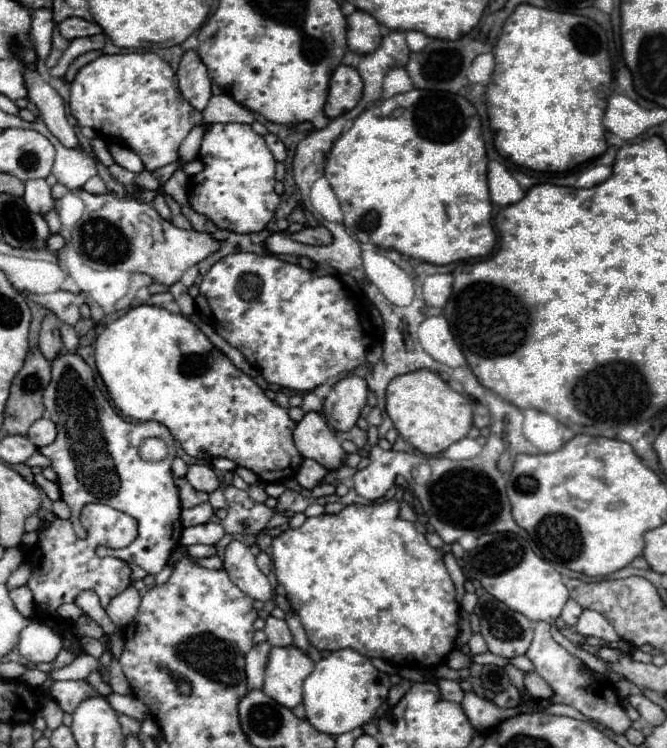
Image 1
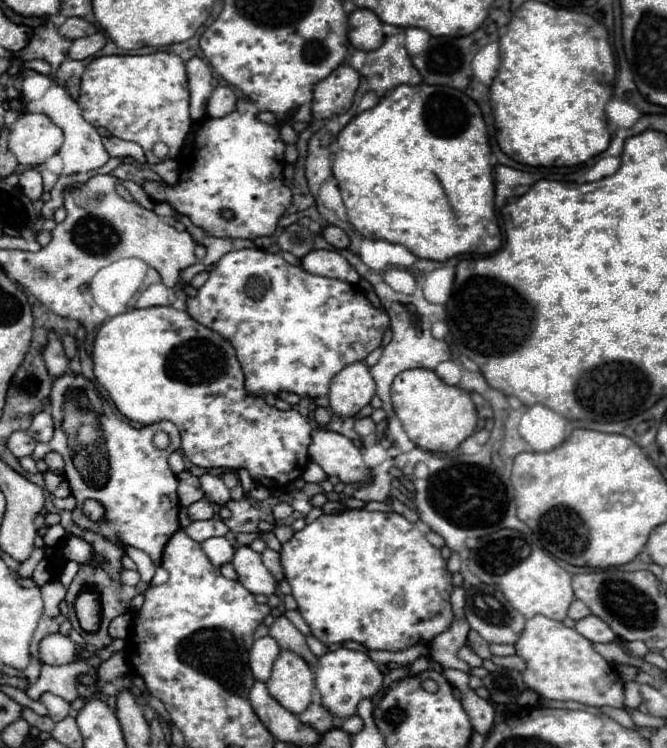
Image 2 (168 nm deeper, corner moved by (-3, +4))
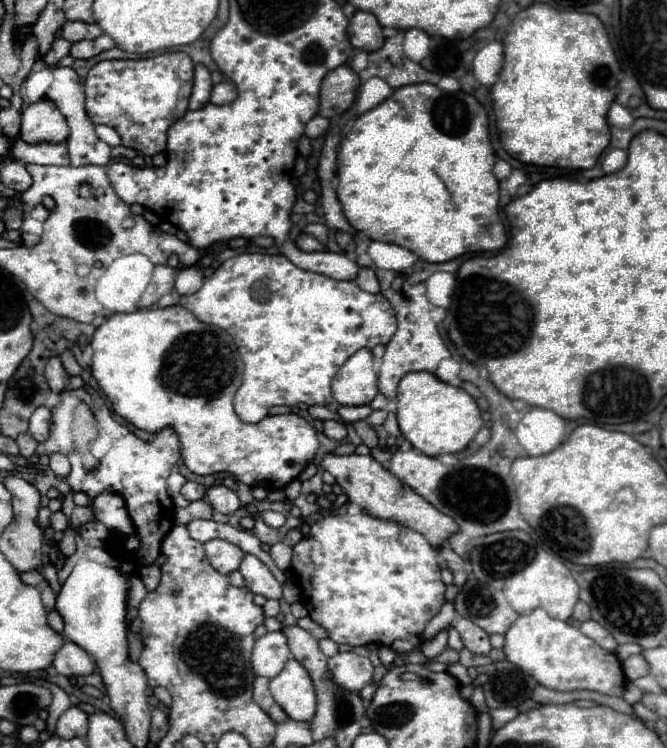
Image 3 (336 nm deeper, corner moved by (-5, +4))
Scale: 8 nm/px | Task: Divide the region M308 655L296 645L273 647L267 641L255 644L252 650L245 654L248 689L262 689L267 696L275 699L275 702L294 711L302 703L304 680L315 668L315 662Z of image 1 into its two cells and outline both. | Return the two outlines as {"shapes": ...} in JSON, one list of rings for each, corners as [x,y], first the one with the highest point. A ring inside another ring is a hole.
{"shapes":[[[[267,641],[260,642],[245,654],[245,673],[248,689],[261,689],[263,687],[265,669],[272,647]]],[[[296,645],[272,647],[265,669],[263,692],[290,710],[301,705],[304,680],[313,672],[315,662]]]]}

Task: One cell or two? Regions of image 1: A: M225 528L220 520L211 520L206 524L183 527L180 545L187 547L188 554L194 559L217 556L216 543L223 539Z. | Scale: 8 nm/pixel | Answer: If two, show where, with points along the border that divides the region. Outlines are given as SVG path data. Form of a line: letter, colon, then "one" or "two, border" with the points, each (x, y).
A: two, border (214, 545), (195, 543), (186, 546)

